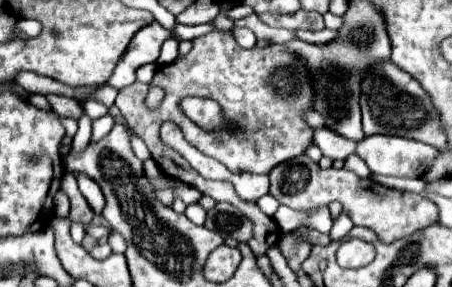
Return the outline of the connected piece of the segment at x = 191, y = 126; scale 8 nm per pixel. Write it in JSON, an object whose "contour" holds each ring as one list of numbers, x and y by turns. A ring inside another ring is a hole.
{"contour":[[213,31,193,39,191,43,193,43,191,51,169,65,161,65,155,71,155,77,151,79,149,85,135,81,133,85,121,89,115,99,115,105,125,117,129,129,145,141,147,149,151,151,151,157,167,177,187,183,199,189,203,195,213,197,215,201,233,203,243,215,249,217,255,223,255,231,247,245,255,255,265,255,267,249,275,245,281,237,279,225,269,215,265,215,257,203,241,199,235,193,233,183,203,179,177,151,163,145,163,141,159,139,159,127,165,121,177,123,191,145,195,145,201,153,221,161,231,173,245,171,267,173,277,163,283,163,287,159,305,153,307,145,311,143,313,129,301,119,303,111,311,109,313,101,309,73,303,67,303,63,293,53,285,51,281,45,243,49,235,43,231,31],[149,87,161,87,165,91,163,101,155,109,147,107,145,103],[189,95,209,97,217,101,223,109,223,117,231,121,233,127,221,131,205,131,203,127,199,129,191,119,185,119,185,115,179,109,179,101]]}

